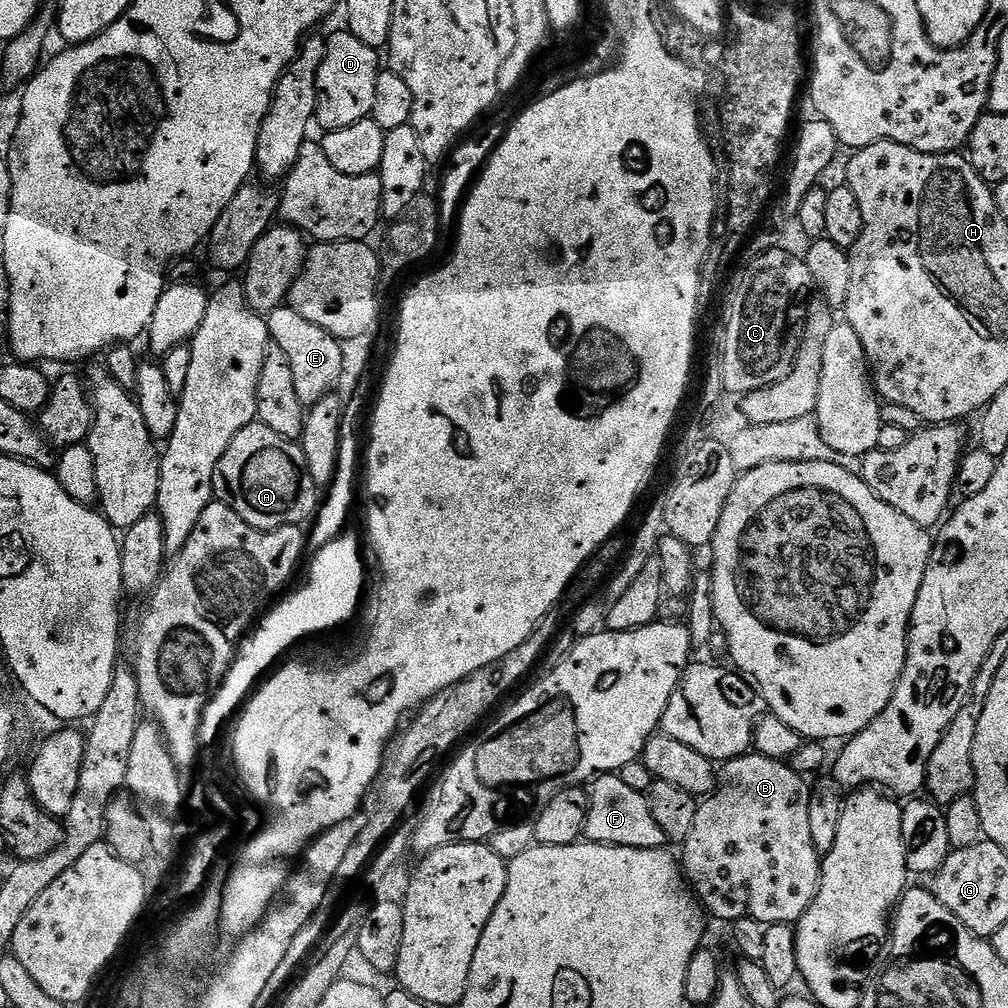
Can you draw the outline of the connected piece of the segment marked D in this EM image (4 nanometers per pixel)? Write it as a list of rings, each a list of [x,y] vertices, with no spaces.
[[[347,30],[329,35],[327,42],[326,58],[322,58],[322,66],[318,66],[315,123],[321,124],[324,132],[333,132],[371,117],[374,86],[382,71],[382,56],[377,49],[366,46],[366,42],[358,42],[358,38]]]

